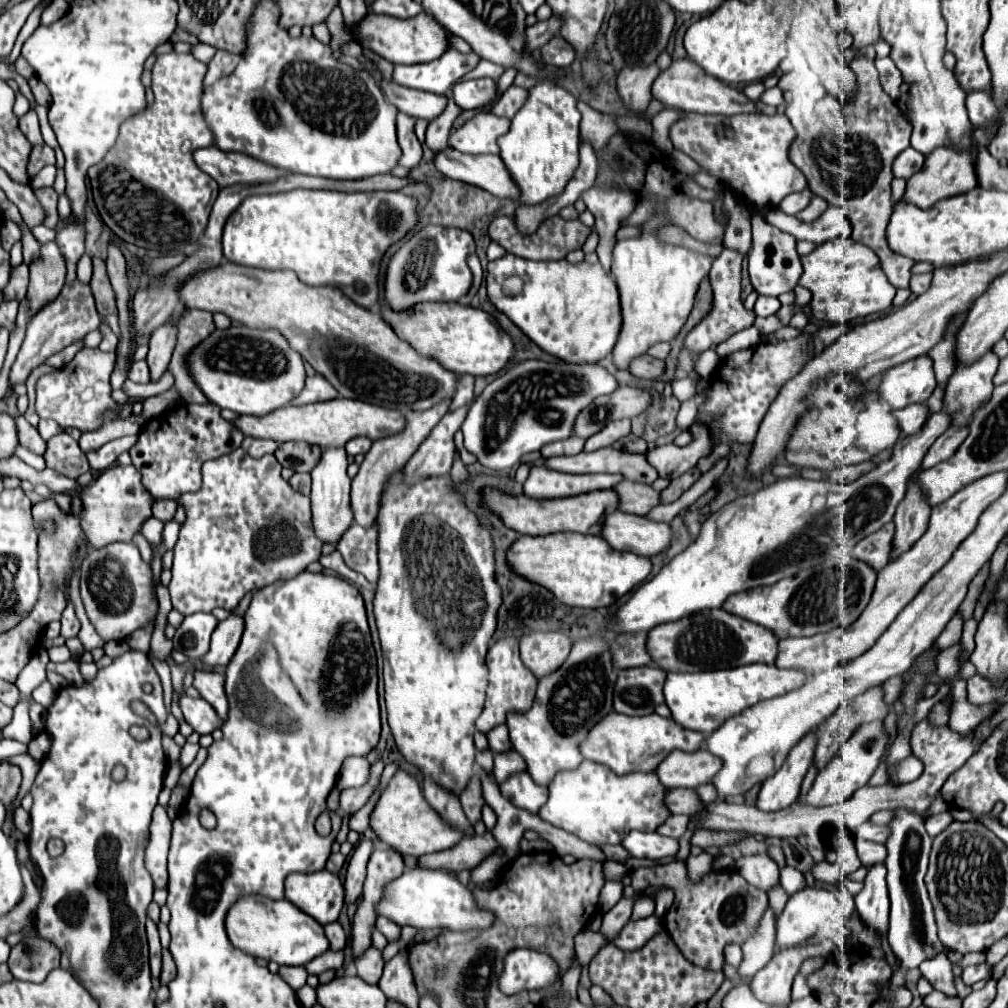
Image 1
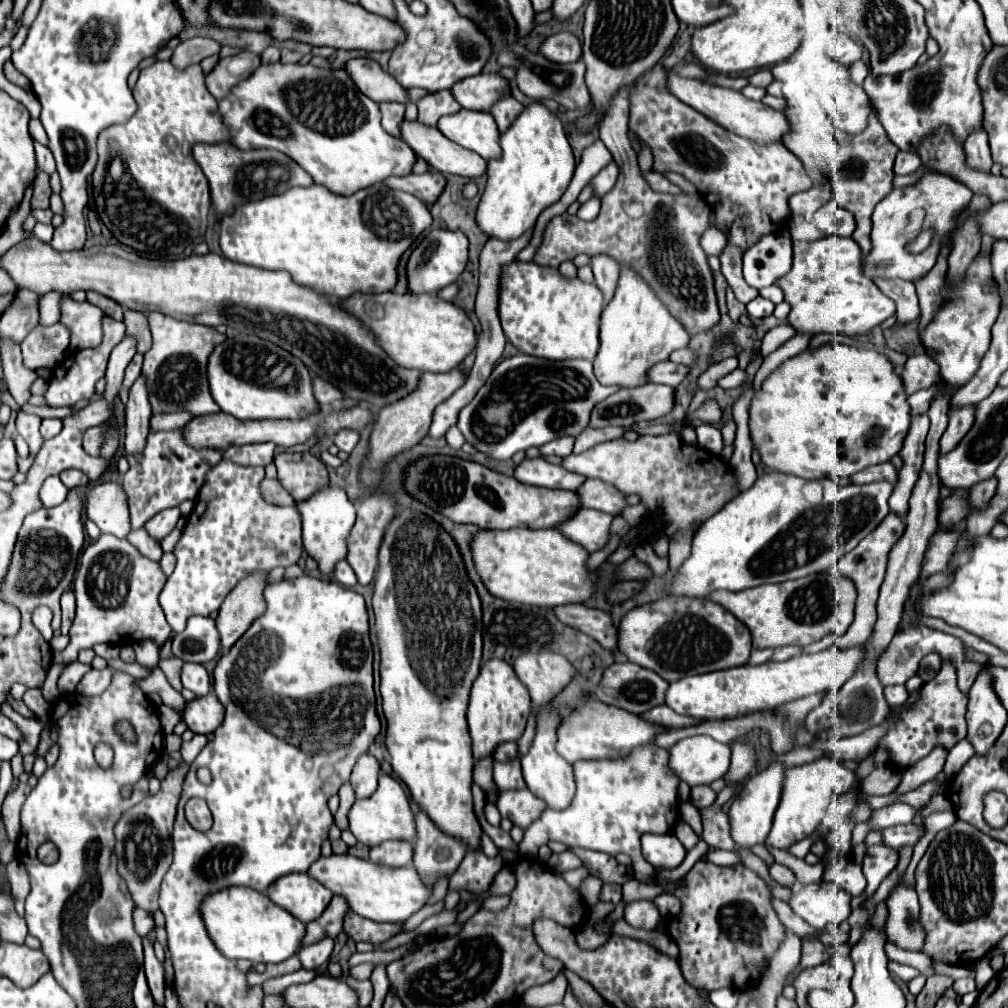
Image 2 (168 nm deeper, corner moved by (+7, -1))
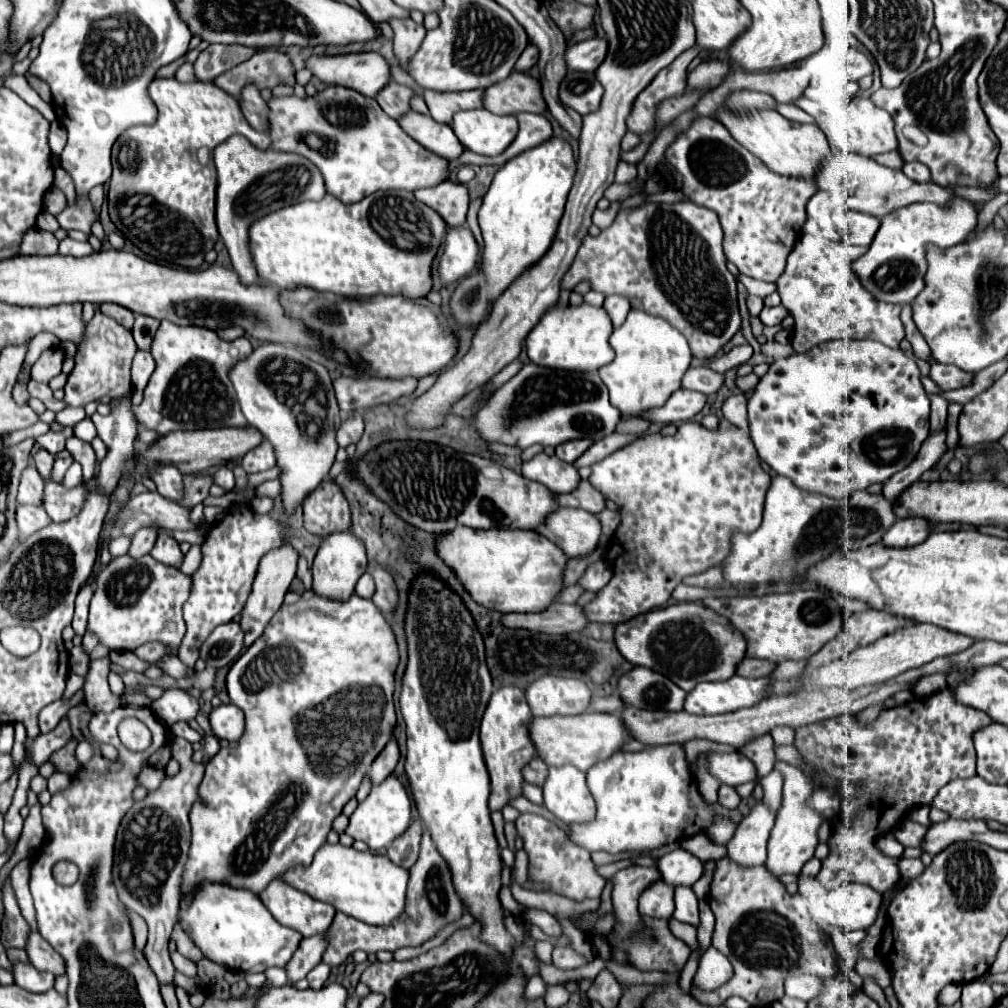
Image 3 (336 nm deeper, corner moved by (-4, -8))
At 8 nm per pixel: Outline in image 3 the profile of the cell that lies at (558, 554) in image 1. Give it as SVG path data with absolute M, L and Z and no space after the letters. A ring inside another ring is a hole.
M457 527L439 537L437 551L455 569L471 597L499 613L545 611L563 589L563 573L569 561L563 549L535 531L475 531Z

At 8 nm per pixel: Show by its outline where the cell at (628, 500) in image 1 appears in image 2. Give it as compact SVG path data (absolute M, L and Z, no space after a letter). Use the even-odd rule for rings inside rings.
M596 478L584 480L584 484L580 484L576 494L580 496L580 506L602 510L612 516L616 516L622 508L626 508L624 494L618 492L614 486Z

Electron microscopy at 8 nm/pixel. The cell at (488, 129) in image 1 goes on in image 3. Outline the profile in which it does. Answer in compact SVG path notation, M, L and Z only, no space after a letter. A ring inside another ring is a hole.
M475 109L455 113L451 129L465 149L495 157L509 147L511 139L515 137L517 123L513 115L499 117L485 109Z

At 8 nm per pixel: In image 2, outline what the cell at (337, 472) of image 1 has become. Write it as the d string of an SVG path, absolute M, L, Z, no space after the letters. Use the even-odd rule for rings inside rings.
M328 486L320 492L316 492L310 500L300 502L298 510L302 514L302 538L304 538L304 548L308 556L312 556L318 562L318 570L326 576L332 578L332 568L336 562L344 560L348 554L348 532L352 530L352 524L356 520L356 508L344 494L344 490Z

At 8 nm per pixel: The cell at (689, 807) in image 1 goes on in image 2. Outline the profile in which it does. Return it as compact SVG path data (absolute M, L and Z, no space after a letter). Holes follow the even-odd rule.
M694 786L692 792L690 792L690 800L694 802L694 806L698 810L702 810L702 808L708 808L708 806L714 804L716 792L710 786Z

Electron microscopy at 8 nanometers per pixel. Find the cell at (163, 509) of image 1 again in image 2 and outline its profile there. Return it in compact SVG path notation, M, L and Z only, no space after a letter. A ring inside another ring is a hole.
M166 508L164 512L158 512L152 520L148 520L148 524L146 524L144 528L146 528L146 532L148 532L154 540L162 542L162 540L174 530L174 526L176 526L176 522L180 520L180 516L182 516L180 508Z

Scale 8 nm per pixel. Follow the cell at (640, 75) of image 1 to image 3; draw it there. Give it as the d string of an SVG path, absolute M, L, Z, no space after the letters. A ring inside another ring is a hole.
M681 201L677 207L667 207L669 211L661 211L661 207L651 211L655 209L653 205L647 205L647 209L649 217L641 227L631 227L627 221L627 209L623 209L617 213L615 221L597 237L587 235L577 251L575 261L561 279L561 289L571 291L581 279L589 279L591 287L603 295L627 295L631 299L631 307L655 313L677 327L687 337L693 357L701 361L711 359L741 327L737 307L737 279L725 267L725 255L721 247L723 229L717 213L691 201Z

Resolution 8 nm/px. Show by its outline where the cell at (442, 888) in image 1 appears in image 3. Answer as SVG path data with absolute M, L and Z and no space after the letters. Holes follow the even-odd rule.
M325 843L319 853L315 853L311 867L295 867L295 871L287 875L287 883L315 899L333 903L337 911L347 913L367 925L383 927L391 925L405 913L409 871L391 863L385 855L361 853L353 847L343 847L341 843Z

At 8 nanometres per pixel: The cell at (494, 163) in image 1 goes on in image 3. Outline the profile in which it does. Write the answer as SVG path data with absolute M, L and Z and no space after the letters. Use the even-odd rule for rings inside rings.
M409 111L403 117L403 121L399 121L399 125L411 139L415 139L419 145L423 145L431 153L435 153L447 161L463 155L463 145L455 137L451 127L435 123L429 115Z

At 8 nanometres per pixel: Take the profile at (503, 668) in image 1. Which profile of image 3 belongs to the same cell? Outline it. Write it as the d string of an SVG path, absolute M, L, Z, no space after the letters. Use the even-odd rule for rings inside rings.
M511 685L501 687L491 695L485 715L481 719L481 747L491 777L491 795L489 795L491 811L503 809L509 799L521 795L521 783L523 783L521 769L535 755L535 745L531 743L531 735L529 735L531 719L533 719L531 707L527 703L525 693L519 687L511 687Z

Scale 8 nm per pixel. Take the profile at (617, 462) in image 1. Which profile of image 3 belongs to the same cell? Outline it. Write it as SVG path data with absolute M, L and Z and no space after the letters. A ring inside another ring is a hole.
M723 419L717 431L687 421L679 425L677 433L671 437L659 433L637 437L635 443L591 465L589 483L603 491L607 499L621 505L621 525L613 535L613 545L605 553L613 567L613 577L601 591L597 591L597 597L585 607L585 611L589 621L625 623L645 611L665 605L683 577L719 565L723 555L727 555L729 535L735 527L739 527L739 531L755 531L761 523L763 501L771 477L759 467L751 437Z

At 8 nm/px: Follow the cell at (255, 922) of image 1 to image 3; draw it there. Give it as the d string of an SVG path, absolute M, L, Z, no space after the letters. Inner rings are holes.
M207 883L207 887L199 887L195 895L183 899L179 925L207 959L243 973L285 967L303 939L299 931L281 925L263 905L259 895L247 889L223 887L221 883Z

